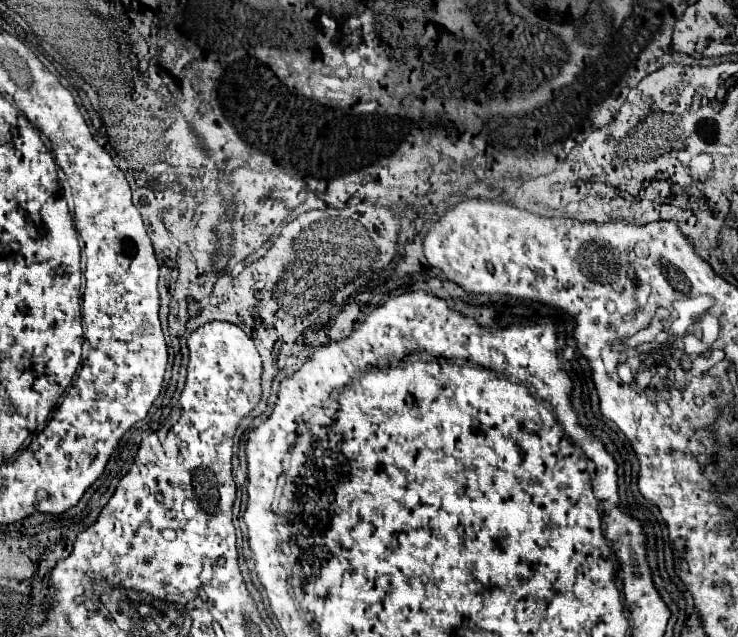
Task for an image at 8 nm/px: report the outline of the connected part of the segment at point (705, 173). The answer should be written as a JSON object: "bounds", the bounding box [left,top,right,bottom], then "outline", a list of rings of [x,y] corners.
{"bounds":[689,154,713,182],"outline":[[[699,154],[689,162],[689,176],[697,182],[705,182],[713,174],[713,158],[709,154]]]}

